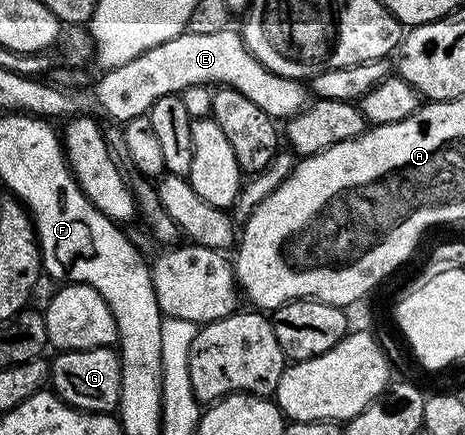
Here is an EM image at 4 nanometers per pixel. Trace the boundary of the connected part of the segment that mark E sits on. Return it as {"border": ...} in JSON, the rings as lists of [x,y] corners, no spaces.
{"border":[[[232,27],[215,34],[191,34],[186,30],[167,42],[159,42],[159,46],[151,46],[151,50],[131,58],[131,62],[108,69],[93,92],[102,114],[124,122],[146,115],[159,98],[176,96],[187,90],[187,86],[200,84],[239,90],[243,98],[251,98],[259,110],[274,118],[288,118],[306,107],[306,85],[267,70],[267,66],[263,66],[263,62],[259,62],[245,45],[244,35],[233,31]]]}

